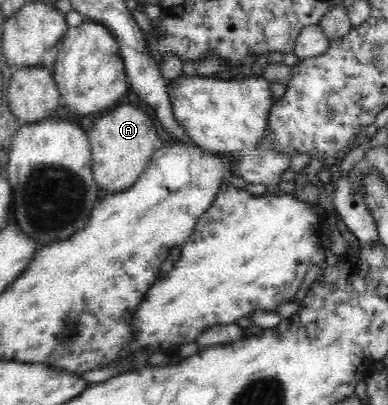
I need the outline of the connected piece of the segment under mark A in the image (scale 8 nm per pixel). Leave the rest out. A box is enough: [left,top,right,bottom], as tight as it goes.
[85,103,160,194]

